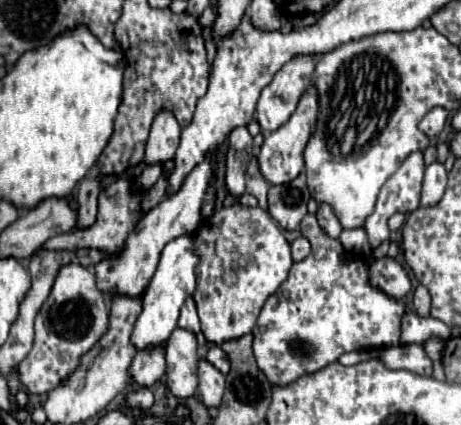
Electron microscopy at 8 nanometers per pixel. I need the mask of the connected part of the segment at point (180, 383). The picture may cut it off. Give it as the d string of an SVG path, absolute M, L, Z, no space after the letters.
M177 327L165 341L165 377L171 393L187 399L197 389L197 339L187 329Z

